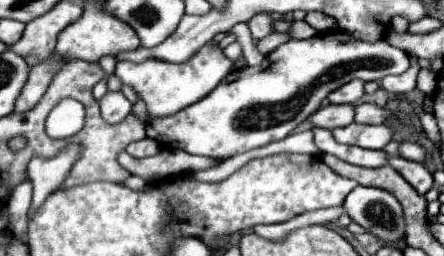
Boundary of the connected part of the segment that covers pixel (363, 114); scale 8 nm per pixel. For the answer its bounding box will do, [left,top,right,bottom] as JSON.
[354,104,392,124]

